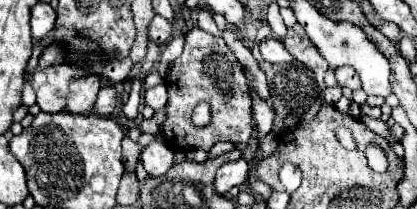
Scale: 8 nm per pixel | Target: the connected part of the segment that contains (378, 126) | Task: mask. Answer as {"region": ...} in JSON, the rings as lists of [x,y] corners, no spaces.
{"region":[[[363,116],[362,122],[373,132],[385,138],[391,145],[398,142],[398,140],[389,135],[387,124],[380,118],[373,119],[369,116]]]}

